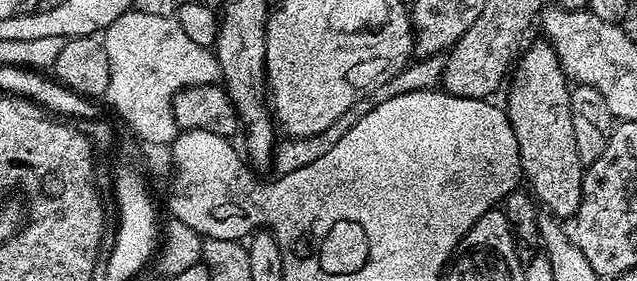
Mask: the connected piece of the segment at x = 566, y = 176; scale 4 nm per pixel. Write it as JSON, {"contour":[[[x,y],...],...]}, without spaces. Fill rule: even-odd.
{"contour":[[[543,38],[537,40],[537,44],[529,43],[523,49],[515,65],[514,76],[516,72],[519,80],[508,92],[506,111],[514,138],[518,138],[520,170],[526,184],[529,184],[527,187],[535,199],[549,207],[554,215],[572,218],[582,198],[585,169],[578,158],[574,121],[570,119],[572,88],[554,46]]]}

